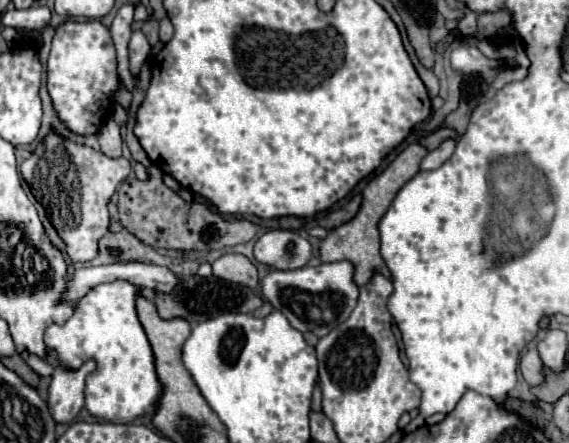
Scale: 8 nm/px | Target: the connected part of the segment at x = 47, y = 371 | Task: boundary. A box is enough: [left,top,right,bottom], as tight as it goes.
[21,353,55,377]

